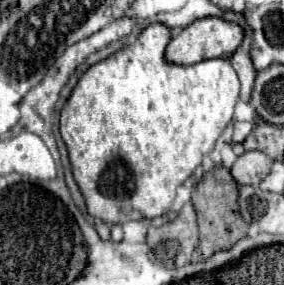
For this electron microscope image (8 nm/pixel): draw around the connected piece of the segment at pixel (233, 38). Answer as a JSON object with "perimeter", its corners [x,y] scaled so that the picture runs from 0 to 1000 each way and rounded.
{"perimeter":[[[708,63],[602,133],[602,147],[581,168],[581,211],[602,225],[694,225],[736,204],[806,204],[849,154],[849,140],[856,140],[849,91],[792,77],[778,63]]]}

